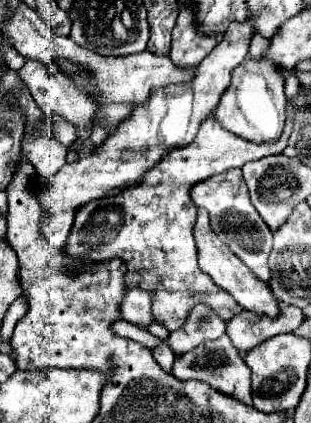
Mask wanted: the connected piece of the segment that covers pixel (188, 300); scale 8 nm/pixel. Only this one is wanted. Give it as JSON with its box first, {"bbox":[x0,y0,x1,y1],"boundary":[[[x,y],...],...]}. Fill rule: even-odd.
{"bbox":[63,115,291,331],"boundary":[[[213,115],[207,117],[201,123],[195,139],[185,147],[171,149],[171,153],[143,177],[141,185],[83,205],[83,209],[75,213],[75,223],[63,255],[95,263],[109,261],[113,257],[123,259],[127,265],[127,288],[157,289],[153,299],[153,315],[155,321],[161,321],[169,331],[179,329],[185,323],[191,307],[197,303],[211,305],[221,319],[229,321],[233,315],[241,313],[243,307],[197,267],[197,249],[193,241],[195,205],[189,197],[189,189],[197,181],[219,175],[231,167],[243,167],[247,161],[281,153],[287,145],[289,133],[291,115],[283,137],[275,143],[245,141],[225,131]]]}

